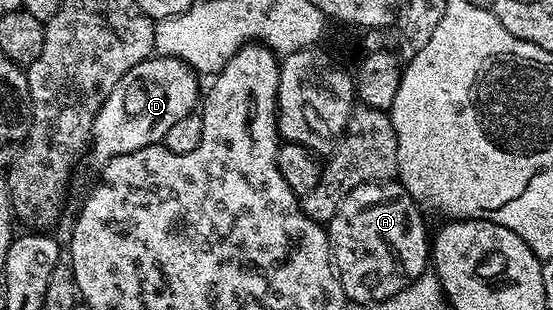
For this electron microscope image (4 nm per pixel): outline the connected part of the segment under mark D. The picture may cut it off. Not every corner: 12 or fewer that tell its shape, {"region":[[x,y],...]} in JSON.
{"region":[[153,55],[94,119],[103,163],[161,144],[197,108],[196,70]]}

